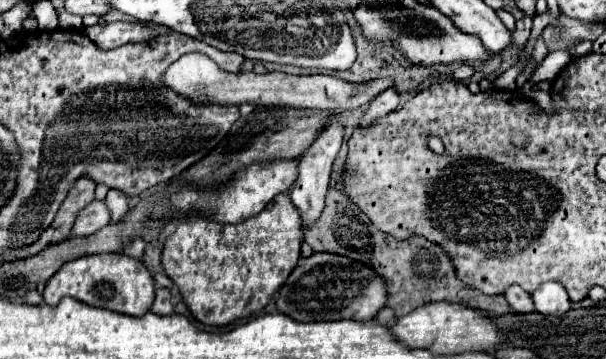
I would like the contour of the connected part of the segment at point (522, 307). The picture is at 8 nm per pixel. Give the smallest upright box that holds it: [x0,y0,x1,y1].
[505,284,533,312]

